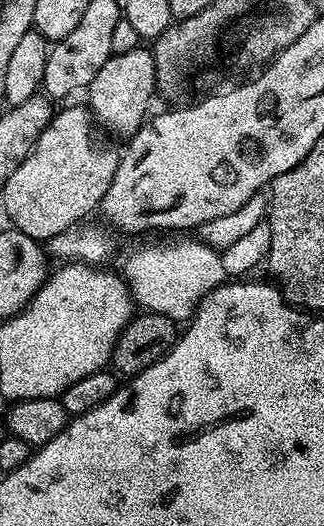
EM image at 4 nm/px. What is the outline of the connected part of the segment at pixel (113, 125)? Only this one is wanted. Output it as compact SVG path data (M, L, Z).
M139 46L135 50L127 50L127 54L112 55L107 62L103 62L99 74L95 74L95 78L89 83L87 107L100 127L102 124L107 131L128 138L137 133L145 123L150 111L149 99L158 88L153 53L148 47Z

